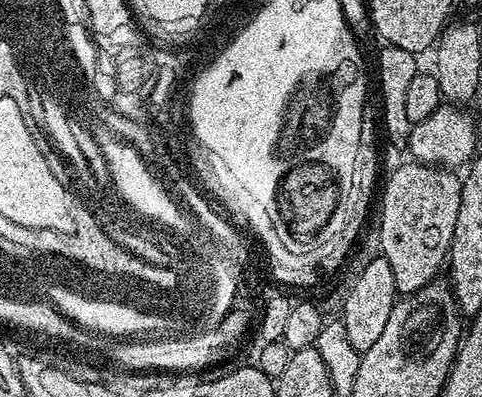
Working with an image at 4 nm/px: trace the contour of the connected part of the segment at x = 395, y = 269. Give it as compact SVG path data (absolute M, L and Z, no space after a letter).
M415 159L409 162L389 175L380 197L379 252L390 263L394 287L400 295L416 293L437 280L448 260L458 203L462 203L462 180L452 174L455 172L451 168L426 165Z

